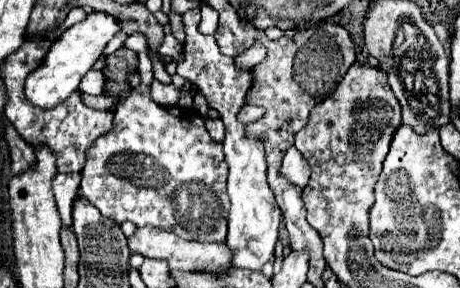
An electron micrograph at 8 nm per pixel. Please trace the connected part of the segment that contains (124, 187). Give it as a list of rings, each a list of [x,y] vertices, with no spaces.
[[[140,32],[128,36],[124,45],[138,54],[140,85],[130,89],[128,97],[122,99],[114,109],[114,127],[106,135],[98,137],[86,151],[86,165],[82,169],[80,195],[88,199],[98,211],[114,219],[116,223],[132,221],[136,227],[152,225],[158,229],[172,229],[182,239],[202,241],[224,241],[230,197],[226,193],[226,161],[222,143],[210,139],[204,119],[194,109],[162,107],[150,99],[150,83],[154,81],[152,63],[148,57],[148,41]]]

